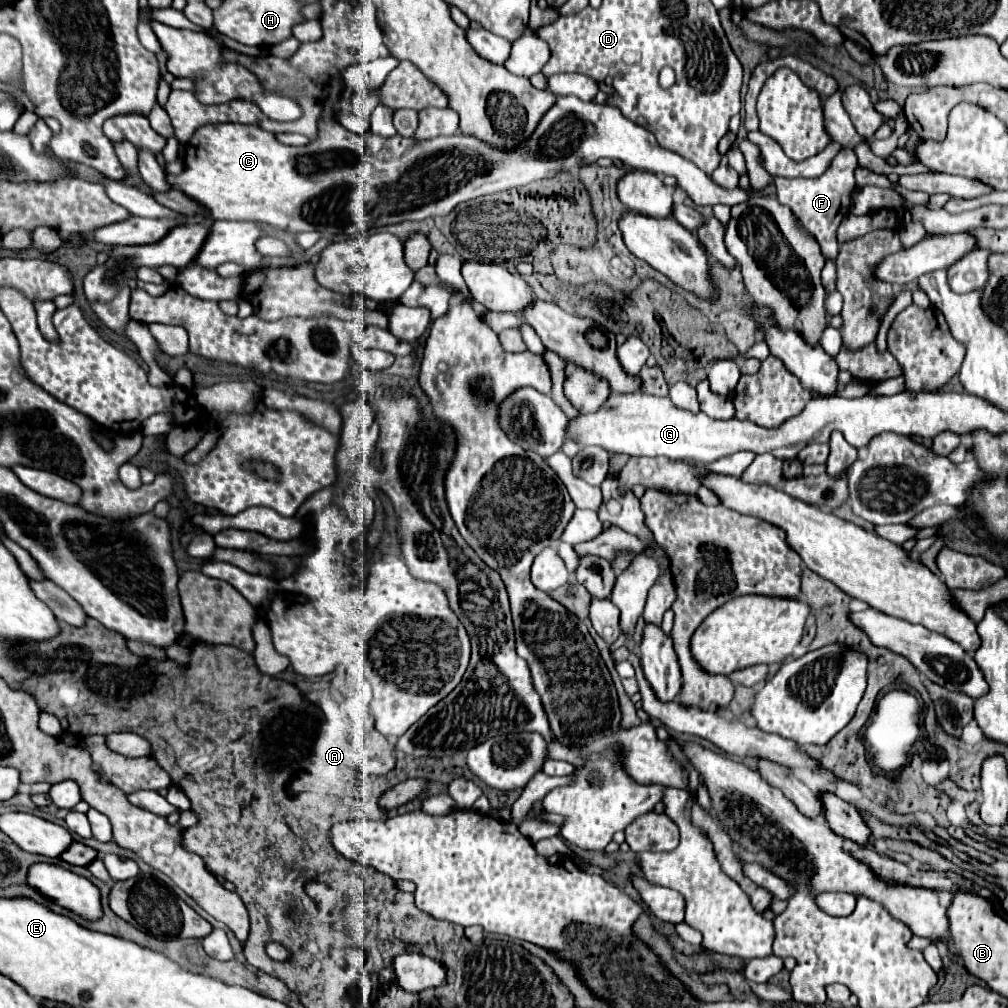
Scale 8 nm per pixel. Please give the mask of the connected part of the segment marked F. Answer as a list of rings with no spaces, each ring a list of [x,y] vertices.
[[[743,140],[739,144],[741,152],[745,154],[745,162],[747,162],[747,170],[749,170],[749,180],[751,186],[755,190],[761,190],[767,184],[773,184],[777,188],[777,200],[785,206],[789,206],[795,216],[801,220],[801,224],[817,238],[821,252],[827,260],[835,260],[839,254],[839,242],[837,242],[836,231],[843,218],[843,214],[849,212],[851,206],[851,196],[855,192],[855,178],[853,172],[857,168],[857,154],[851,148],[841,148],[839,154],[833,158],[831,166],[827,168],[825,174],[821,174],[819,178],[807,178],[807,180],[795,180],[795,178],[779,178],[779,176],[771,176],[763,166],[759,166],[757,156],[760,150],[751,144],[749,140]]]

